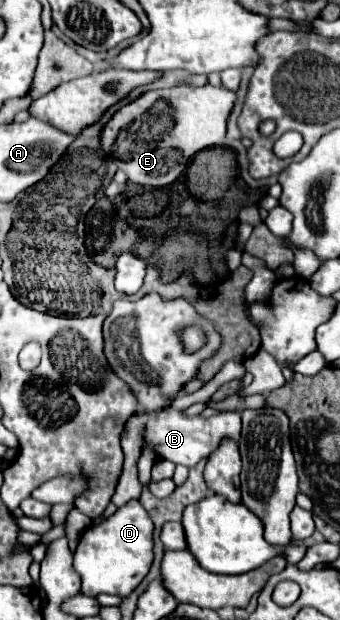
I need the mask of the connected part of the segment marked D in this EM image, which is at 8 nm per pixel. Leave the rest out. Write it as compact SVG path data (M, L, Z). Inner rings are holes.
M138 500L128 502L126 506L118 508L110 518L86 528L74 552L74 568L82 576L82 594L90 598L96 598L98 594L116 594L122 598L128 596L148 574L154 560L152 548L154 548L154 524Z

